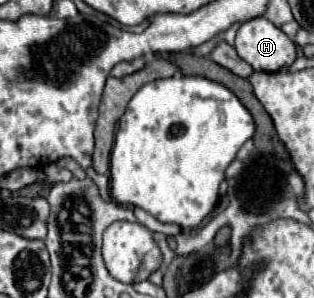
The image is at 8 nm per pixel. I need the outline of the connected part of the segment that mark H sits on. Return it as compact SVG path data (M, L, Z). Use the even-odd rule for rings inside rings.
M254 17L242 23L234 47L256 71L288 69L296 59L294 41L264 17Z

